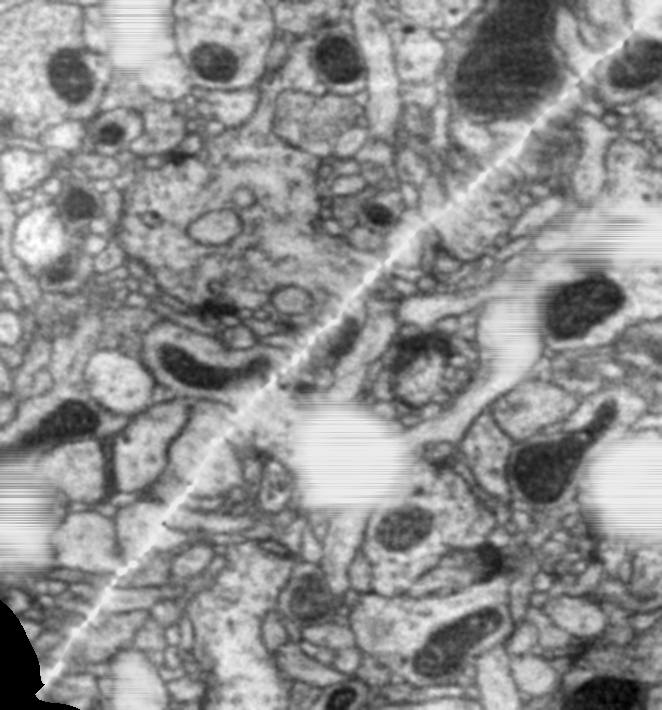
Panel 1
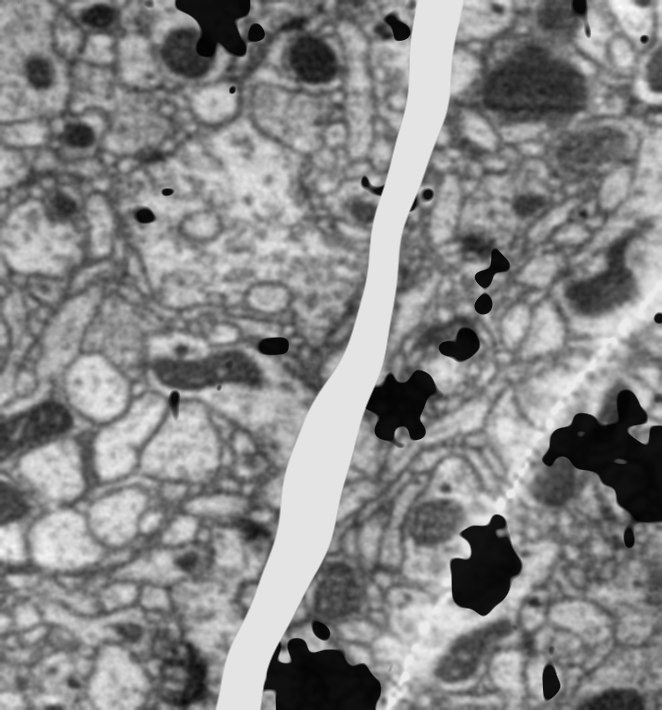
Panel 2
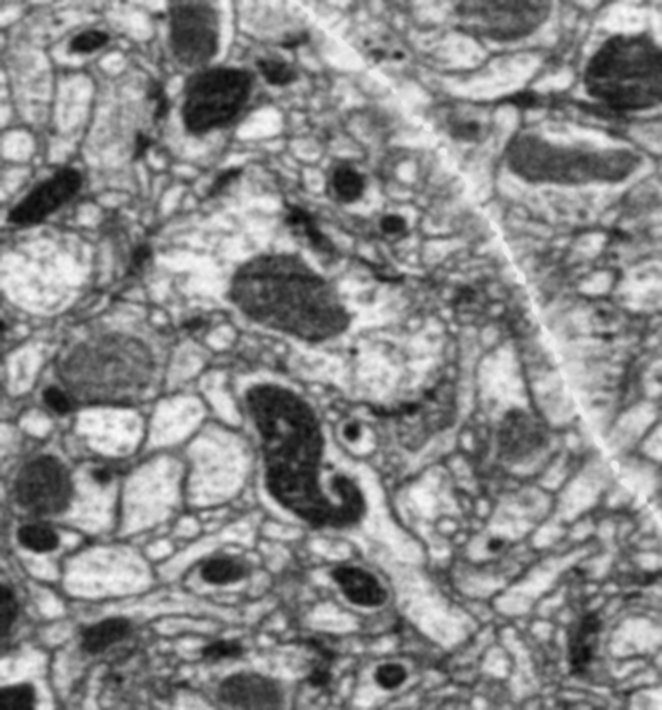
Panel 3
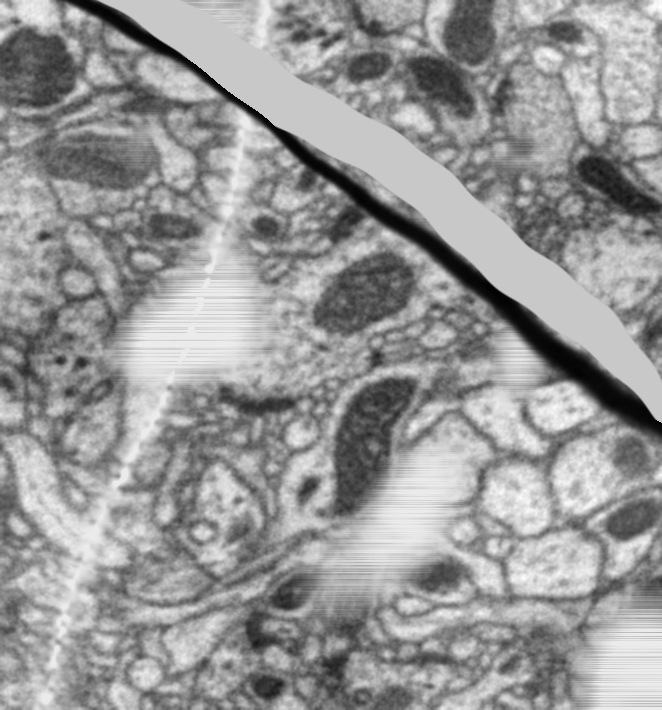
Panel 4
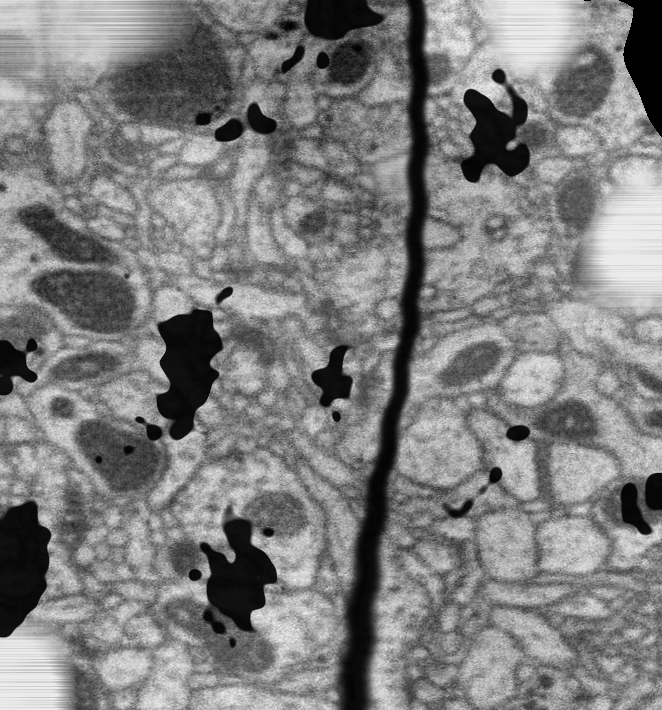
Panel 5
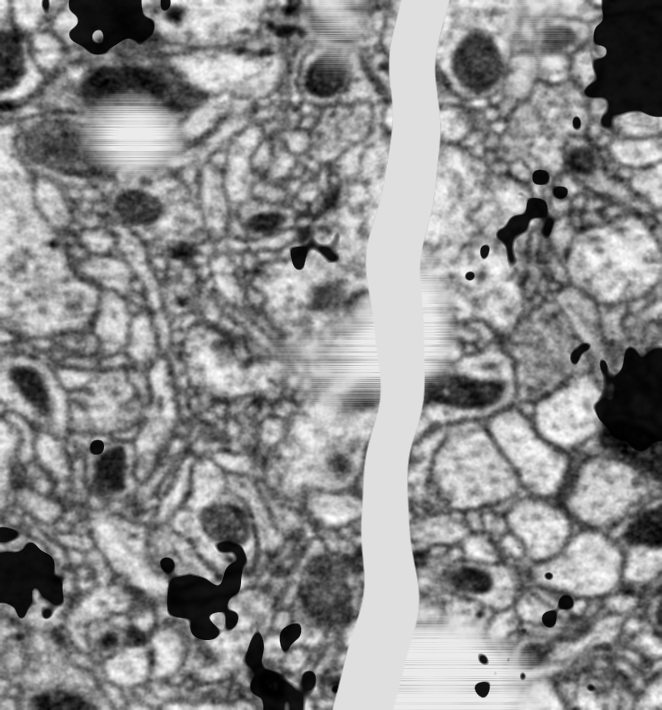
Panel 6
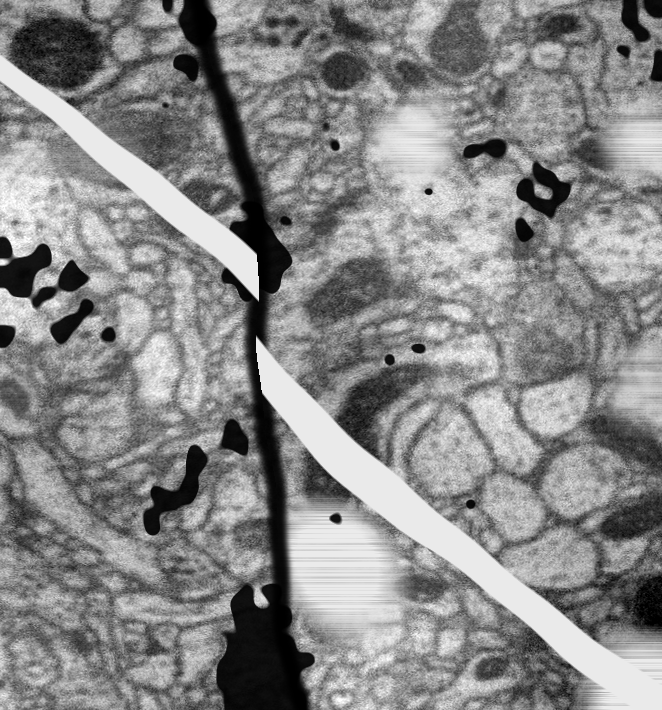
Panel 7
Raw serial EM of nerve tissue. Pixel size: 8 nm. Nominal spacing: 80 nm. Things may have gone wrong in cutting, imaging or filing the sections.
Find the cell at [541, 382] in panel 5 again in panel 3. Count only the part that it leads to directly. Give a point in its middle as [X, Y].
[115, 431]

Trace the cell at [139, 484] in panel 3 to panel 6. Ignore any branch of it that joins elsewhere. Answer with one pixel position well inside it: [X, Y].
[544, 530]

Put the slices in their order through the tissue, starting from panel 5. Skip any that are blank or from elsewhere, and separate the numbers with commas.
5, 1, 2, 6, 7, 4, 3

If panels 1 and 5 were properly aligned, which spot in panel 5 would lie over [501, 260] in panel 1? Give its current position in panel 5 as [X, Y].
[163, 252]

